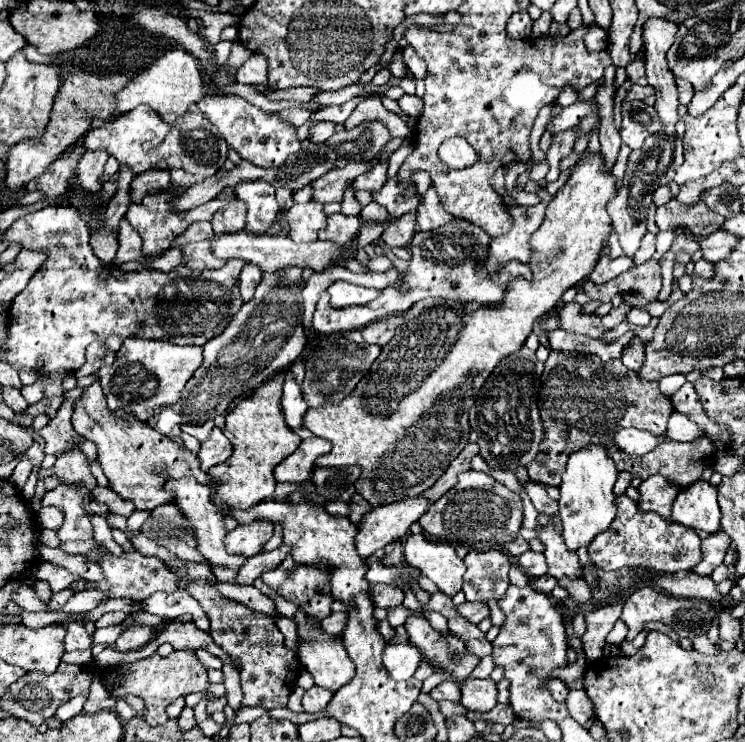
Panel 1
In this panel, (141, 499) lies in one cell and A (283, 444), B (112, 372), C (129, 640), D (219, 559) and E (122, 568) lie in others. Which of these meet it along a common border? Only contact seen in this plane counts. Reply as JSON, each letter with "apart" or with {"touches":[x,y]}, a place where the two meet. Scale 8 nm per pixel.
{"A":{"touches":[214,479]},"B":{"touches":[119,410]},"C":"apart","D":{"touches":[182,477]},"E":"apart"}

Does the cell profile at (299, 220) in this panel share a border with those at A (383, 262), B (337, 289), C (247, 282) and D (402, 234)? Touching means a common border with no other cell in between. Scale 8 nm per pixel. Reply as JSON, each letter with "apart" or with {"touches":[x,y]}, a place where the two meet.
{"A":"apart","B":"apart","C":"apart","D":"apart"}

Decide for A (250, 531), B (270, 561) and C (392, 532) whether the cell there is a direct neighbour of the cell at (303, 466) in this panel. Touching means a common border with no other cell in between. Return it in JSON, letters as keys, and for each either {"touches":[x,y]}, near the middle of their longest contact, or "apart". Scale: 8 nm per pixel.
{"A":"apart","B":"apart","C":"apart"}

